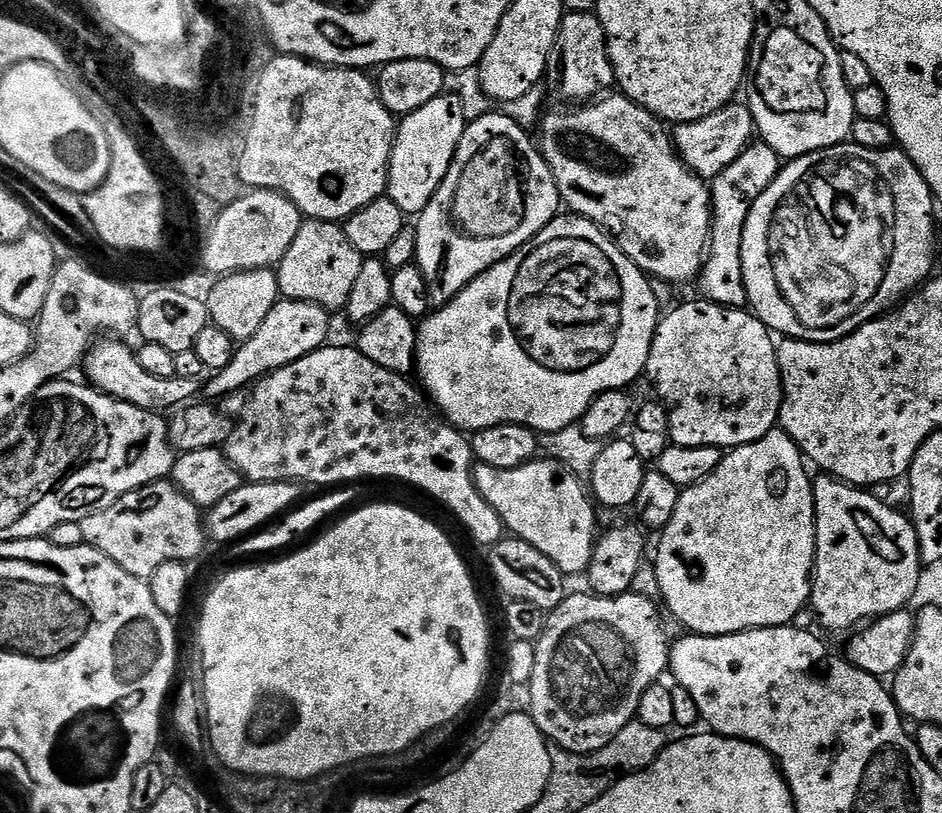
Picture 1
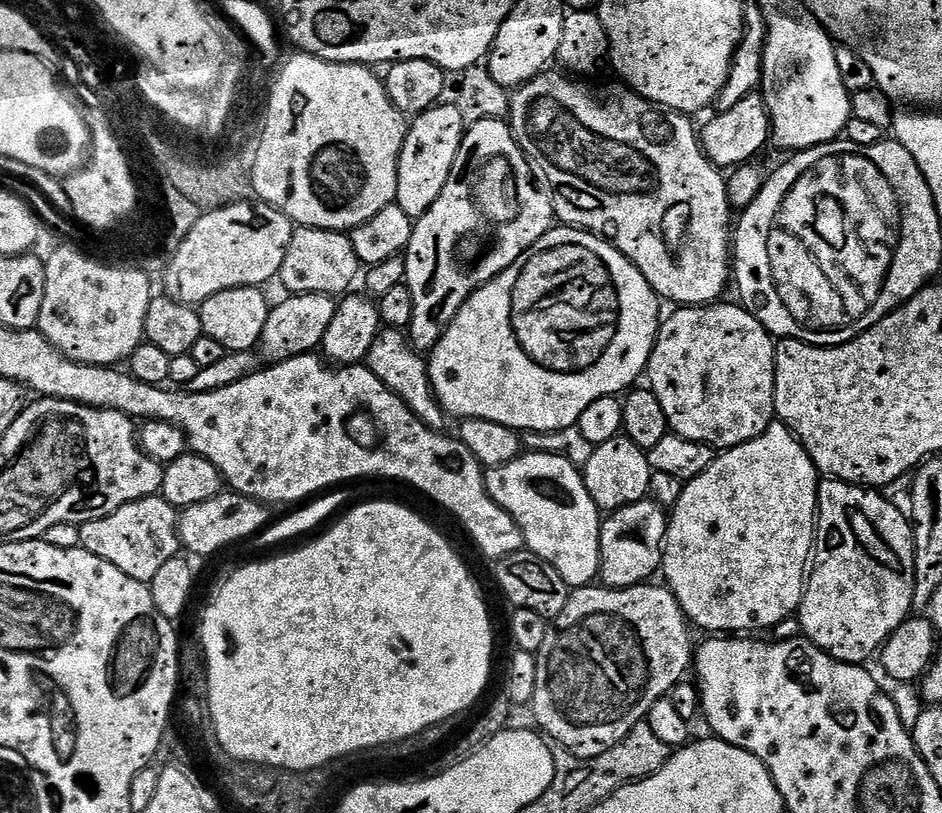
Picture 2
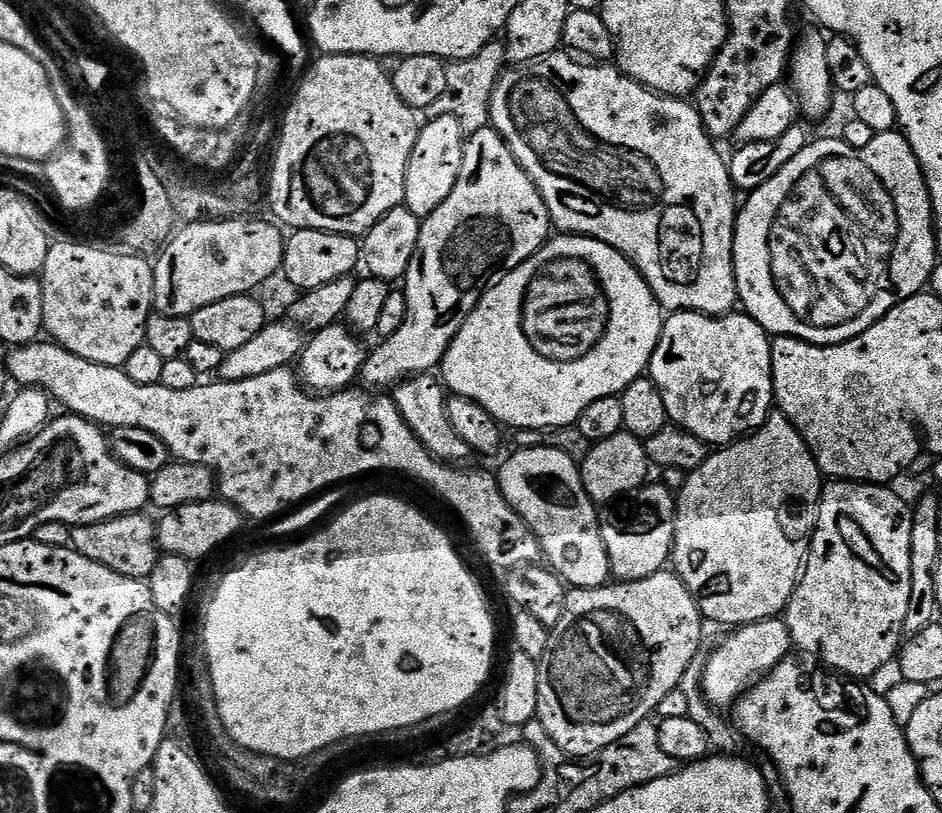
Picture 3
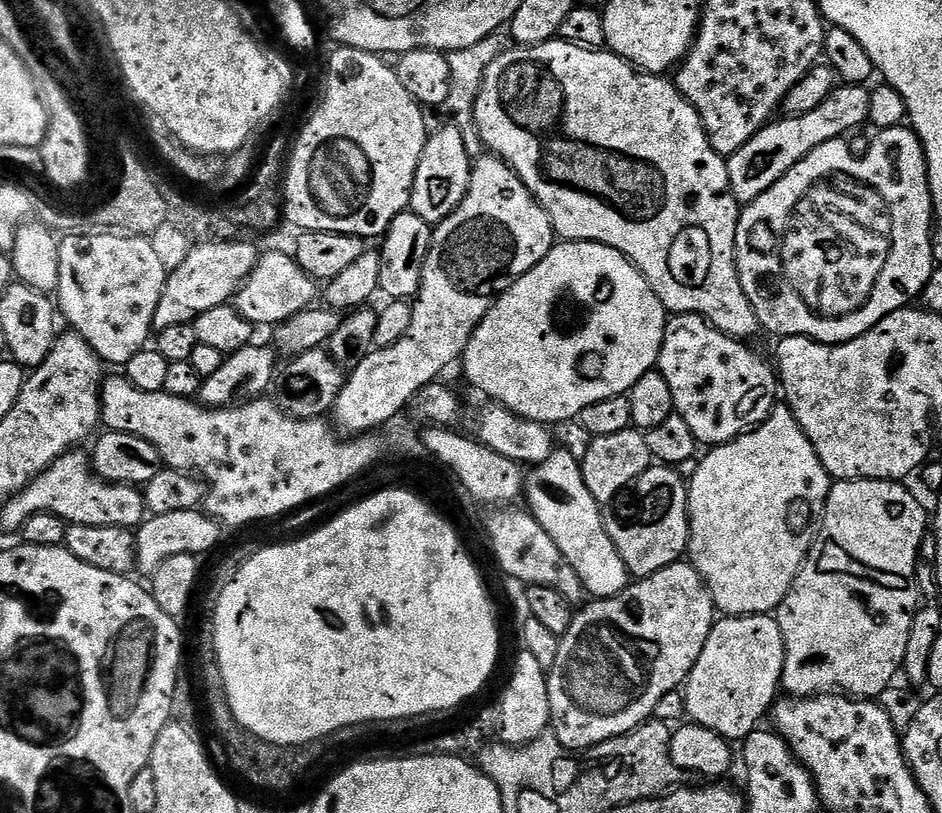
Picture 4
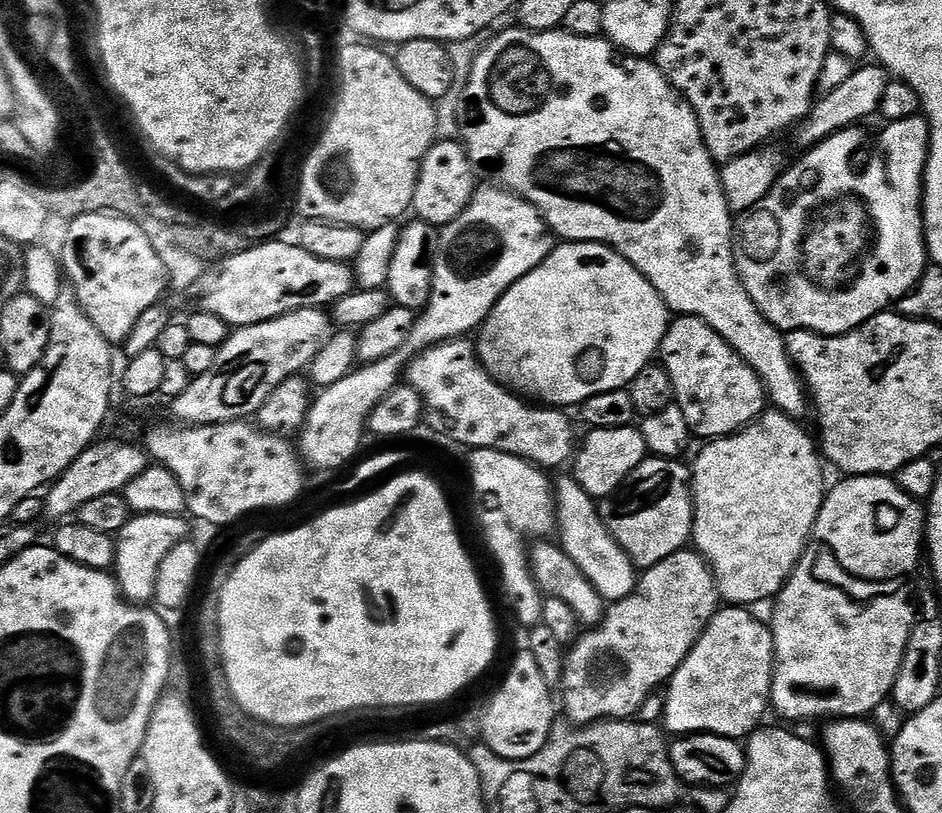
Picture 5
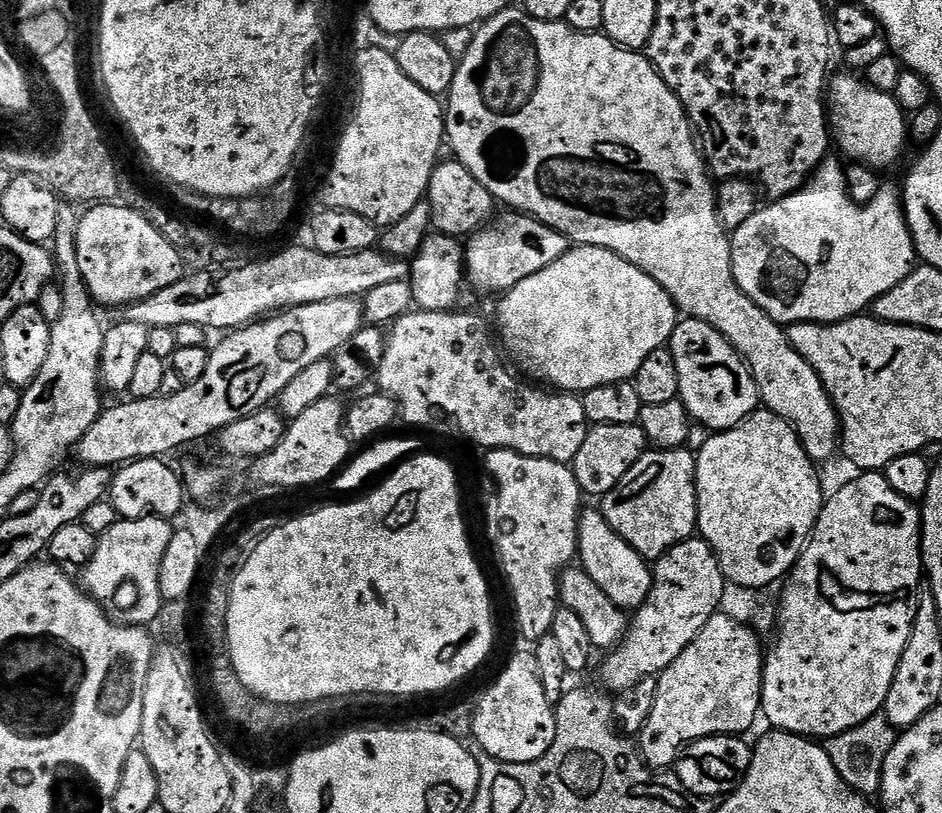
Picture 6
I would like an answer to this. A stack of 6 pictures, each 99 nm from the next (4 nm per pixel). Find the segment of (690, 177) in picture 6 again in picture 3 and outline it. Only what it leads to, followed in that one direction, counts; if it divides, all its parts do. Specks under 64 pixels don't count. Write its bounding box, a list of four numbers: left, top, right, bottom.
[489,50,738,316]

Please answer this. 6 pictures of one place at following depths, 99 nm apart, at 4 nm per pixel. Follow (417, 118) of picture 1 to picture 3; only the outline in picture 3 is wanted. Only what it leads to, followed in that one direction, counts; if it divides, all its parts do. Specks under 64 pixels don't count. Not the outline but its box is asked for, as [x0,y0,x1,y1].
[404,116,466,217]

